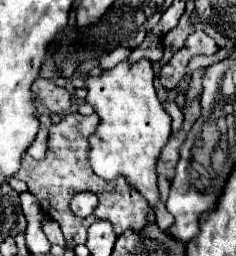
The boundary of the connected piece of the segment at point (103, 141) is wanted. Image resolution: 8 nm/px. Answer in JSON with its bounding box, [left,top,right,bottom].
[87,60,175,230]

